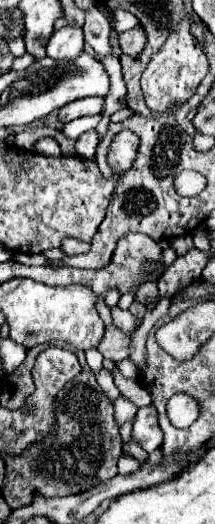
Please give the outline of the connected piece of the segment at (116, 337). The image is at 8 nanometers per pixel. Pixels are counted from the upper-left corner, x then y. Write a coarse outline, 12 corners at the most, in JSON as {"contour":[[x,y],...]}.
{"contour":[[106,328],[100,352],[104,358],[120,362],[128,350],[130,334]]}

